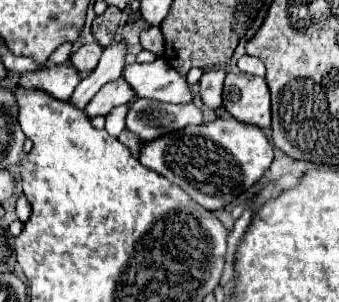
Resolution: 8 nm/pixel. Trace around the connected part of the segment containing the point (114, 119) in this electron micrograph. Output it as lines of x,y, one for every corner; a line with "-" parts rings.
118,106
112,112
108,112
108,116
106,116
106,132
110,136
118,138
122,128
126,128
126,124
124,124
124,116
126,114
128,114
128,106

